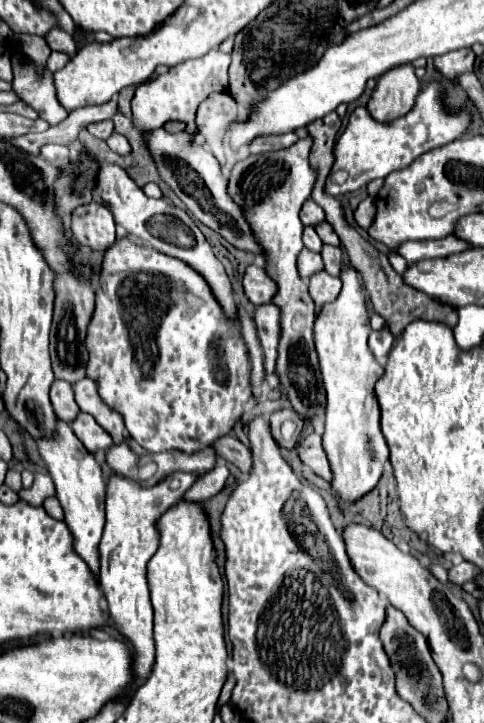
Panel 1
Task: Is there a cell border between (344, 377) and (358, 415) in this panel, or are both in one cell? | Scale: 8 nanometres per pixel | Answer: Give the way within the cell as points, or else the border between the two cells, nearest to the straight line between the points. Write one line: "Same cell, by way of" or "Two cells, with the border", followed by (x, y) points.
Same cell, by way of (353, 396)

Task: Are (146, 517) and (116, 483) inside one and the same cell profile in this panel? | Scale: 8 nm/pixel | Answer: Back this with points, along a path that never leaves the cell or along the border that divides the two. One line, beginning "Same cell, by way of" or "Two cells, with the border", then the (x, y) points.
Same cell, by way of (130, 502)

